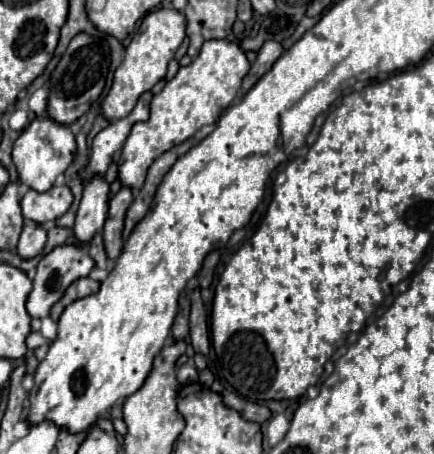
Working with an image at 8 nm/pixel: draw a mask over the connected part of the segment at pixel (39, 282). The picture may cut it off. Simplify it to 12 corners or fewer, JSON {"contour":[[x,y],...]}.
{"contour":[[66,243],[40,259],[26,299],[32,317],[48,317],[66,287],[88,277],[84,245]]}

